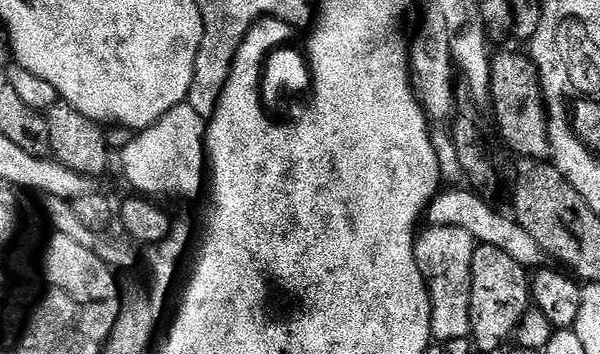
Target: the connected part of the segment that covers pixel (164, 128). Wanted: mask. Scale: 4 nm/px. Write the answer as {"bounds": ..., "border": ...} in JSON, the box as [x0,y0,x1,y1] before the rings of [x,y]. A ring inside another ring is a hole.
{"bounds":[120,102,206,198],"border":[[[185,102],[183,104],[179,104],[178,106],[174,106],[173,108],[171,108],[169,110],[169,112],[167,112],[166,114],[162,114],[162,118],[158,118],[158,122],[154,122],[153,124],[151,124],[151,126],[149,128],[141,128],[139,129],[139,131],[137,131],[135,133],[135,135],[133,136],[136,136],[133,138],[132,141],[129,142],[128,145],[125,146],[124,149],[121,150],[120,152],[120,168],[122,171],[124,171],[124,180],[126,183],[129,184],[130,187],[133,188],[134,191],[136,192],[133,192],[133,193],[136,193],[136,194],[143,194],[145,197],[148,197],[148,198],[154,198],[154,197],[150,197],[150,196],[196,196],[199,194],[200,192],[200,187],[203,186],[204,184],[204,187],[205,187],[205,184],[206,184],[206,116],[203,116],[202,113],[200,112],[203,112],[201,111],[201,109],[199,107],[197,107],[197,105],[191,103],[191,102]]]}

